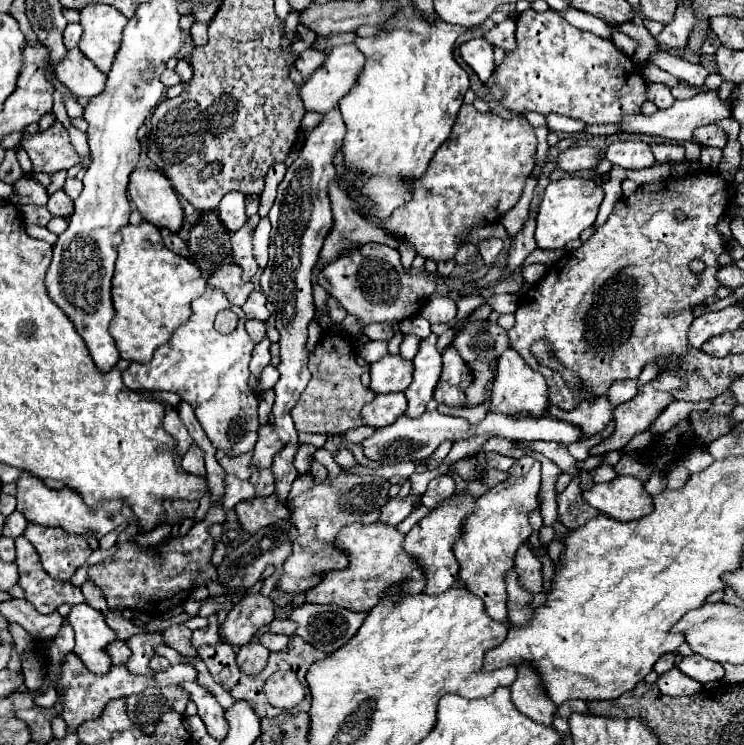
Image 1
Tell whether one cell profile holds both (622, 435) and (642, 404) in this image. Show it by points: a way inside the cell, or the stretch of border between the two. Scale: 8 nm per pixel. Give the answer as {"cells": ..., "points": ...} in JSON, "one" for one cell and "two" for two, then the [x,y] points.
{"cells":"one","points":[[631,420]]}

